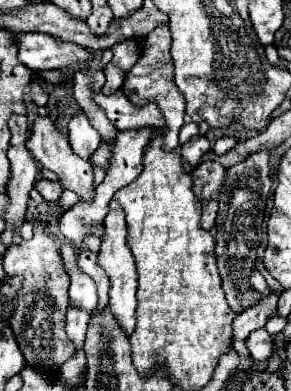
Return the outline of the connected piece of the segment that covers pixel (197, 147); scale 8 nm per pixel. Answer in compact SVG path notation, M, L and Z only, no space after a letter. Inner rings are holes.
M196 136L190 142L186 142L186 144L180 146L182 158L188 164L192 164L192 166L198 166L198 162L202 160L202 156L208 154L208 152L210 152L210 142L204 136Z

